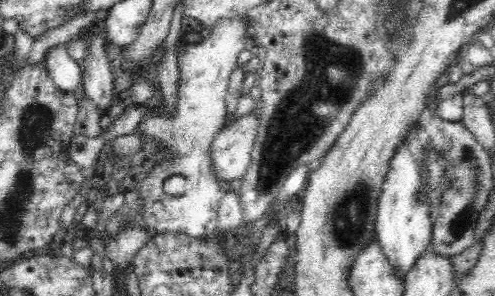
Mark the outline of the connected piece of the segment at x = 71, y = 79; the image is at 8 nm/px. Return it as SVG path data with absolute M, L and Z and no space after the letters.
M64 44L53 46L43 61L46 72L62 92L80 94L82 71L80 65L69 57Z

